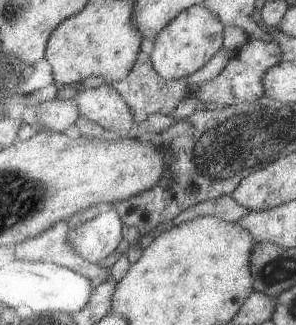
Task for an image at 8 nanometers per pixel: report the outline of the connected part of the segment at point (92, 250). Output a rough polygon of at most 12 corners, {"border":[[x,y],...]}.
{"border":[[114,209],[68,229],[72,252],[99,263],[115,251],[122,225]]}

